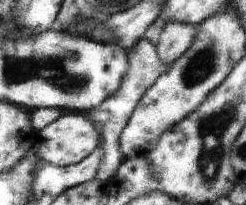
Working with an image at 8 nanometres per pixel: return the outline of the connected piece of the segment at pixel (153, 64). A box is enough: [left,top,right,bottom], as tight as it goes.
[86,36,171,183]

